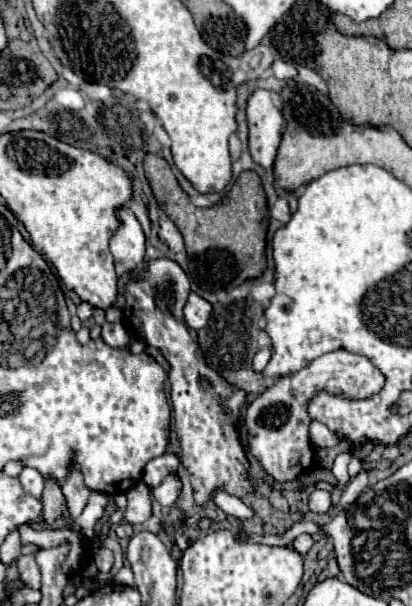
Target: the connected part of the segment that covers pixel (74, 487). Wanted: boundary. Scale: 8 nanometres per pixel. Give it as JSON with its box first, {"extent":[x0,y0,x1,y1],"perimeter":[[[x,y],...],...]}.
{"extent":[62,465,90,519],"perimeter":[[[72,465],[72,473],[68,475],[68,479],[66,479],[64,487],[62,487],[62,493],[66,497],[66,507],[68,507],[70,519],[80,517],[80,513],[82,513],[86,501],[88,501],[90,491],[82,483],[82,475],[80,475],[80,471],[78,471],[76,465]]]}

